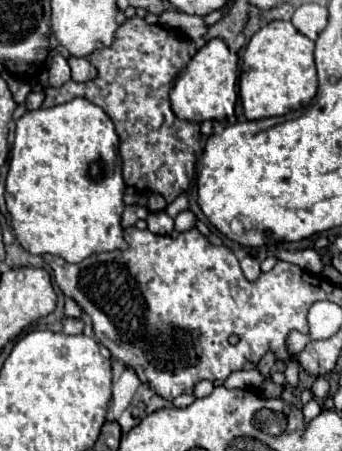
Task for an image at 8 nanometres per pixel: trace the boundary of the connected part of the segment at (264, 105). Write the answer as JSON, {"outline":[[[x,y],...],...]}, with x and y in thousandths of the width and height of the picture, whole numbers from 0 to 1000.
{"outline":[[[789,47],[749,69],[719,100],[696,206],[713,233],[719,264],[772,264],[836,255],[895,237],[930,197],[918,144],[918,91],[871,73],[848,47]]]}

